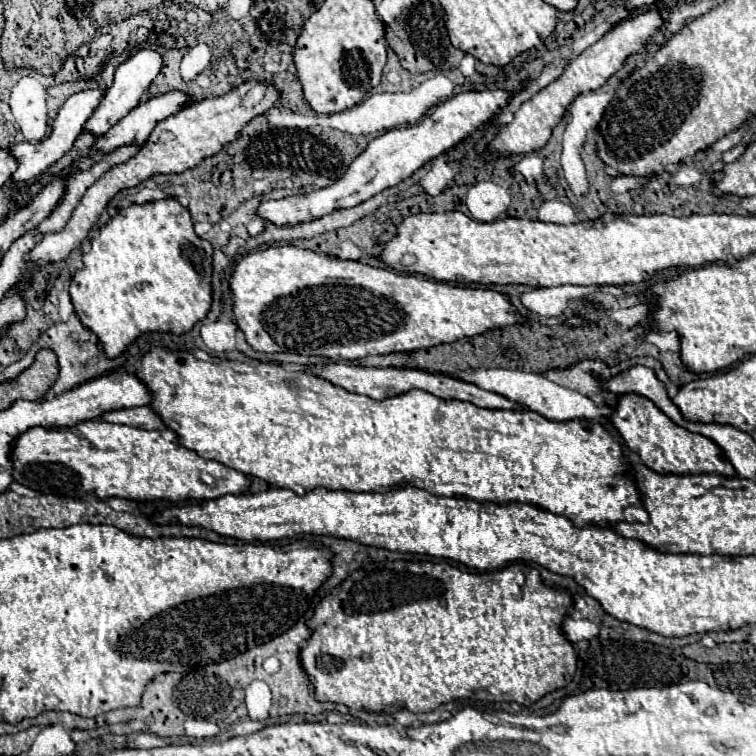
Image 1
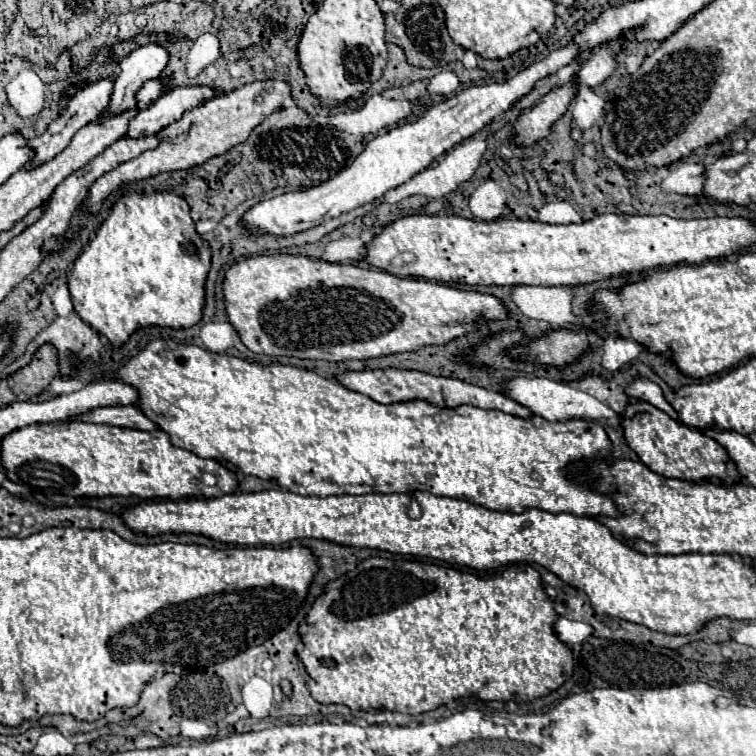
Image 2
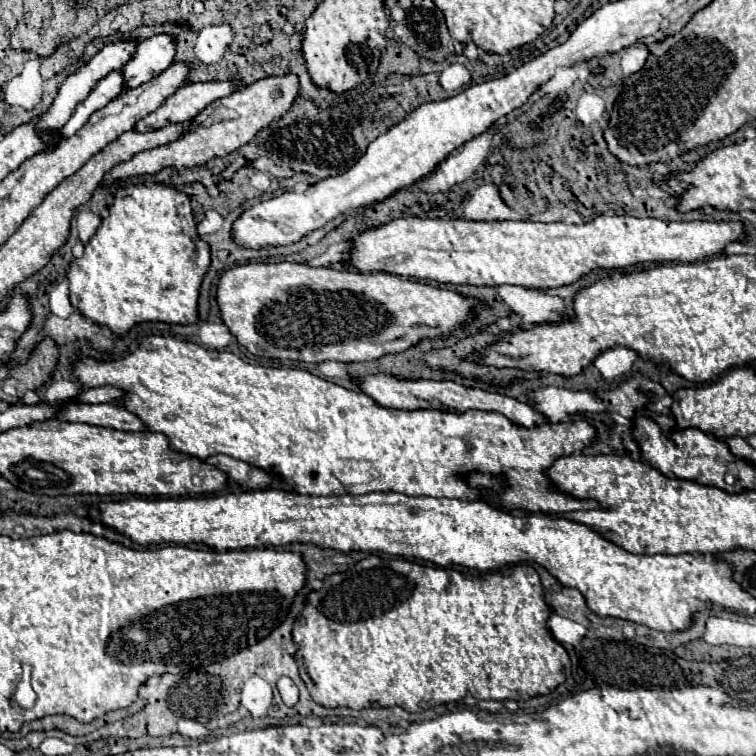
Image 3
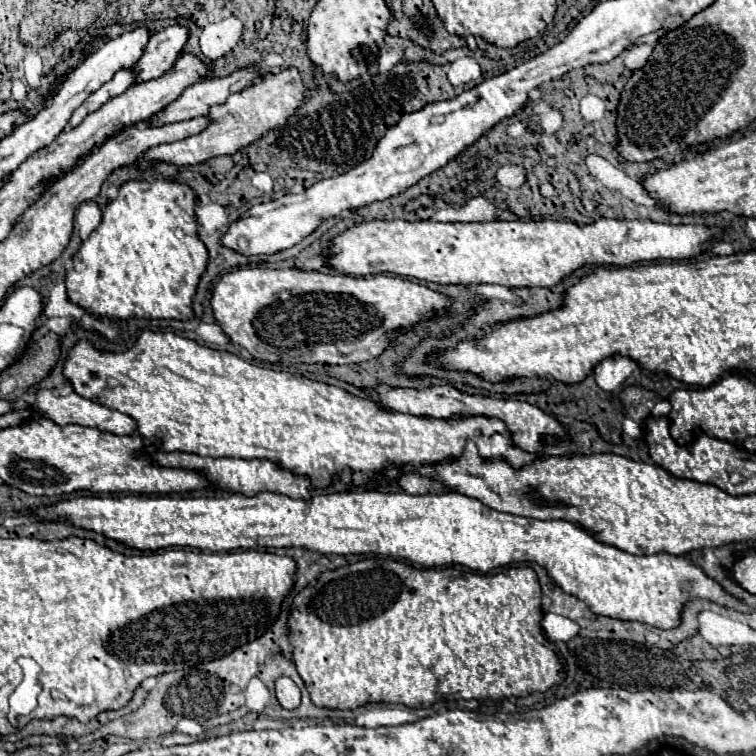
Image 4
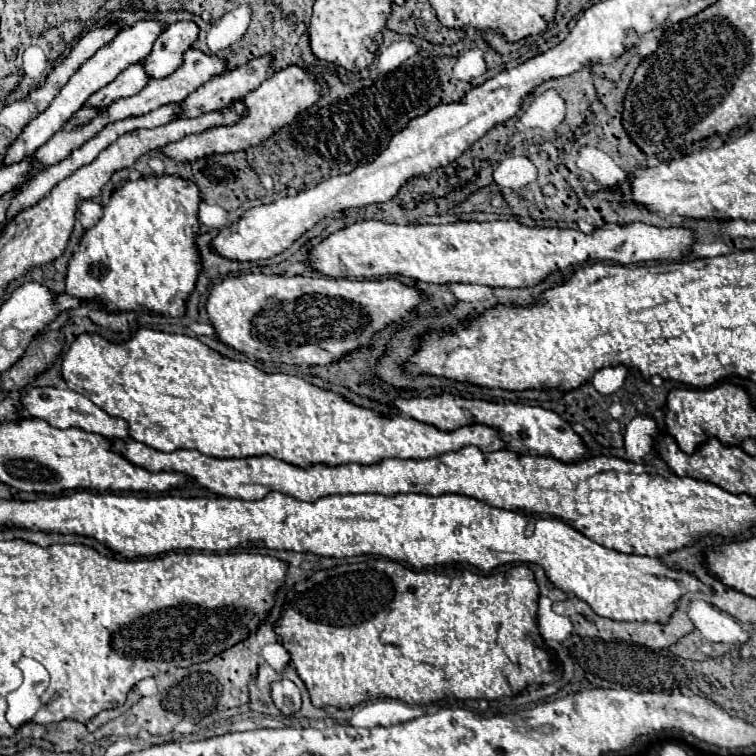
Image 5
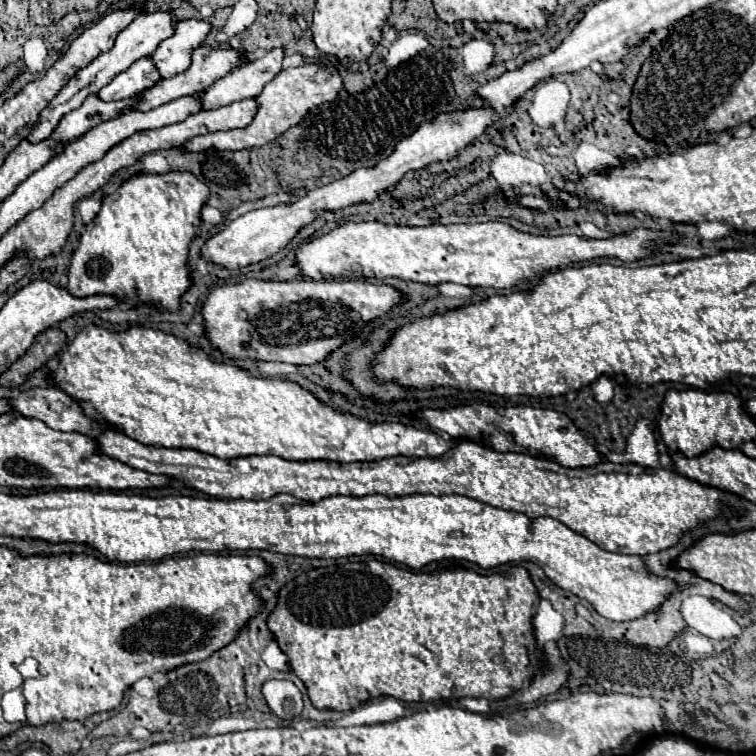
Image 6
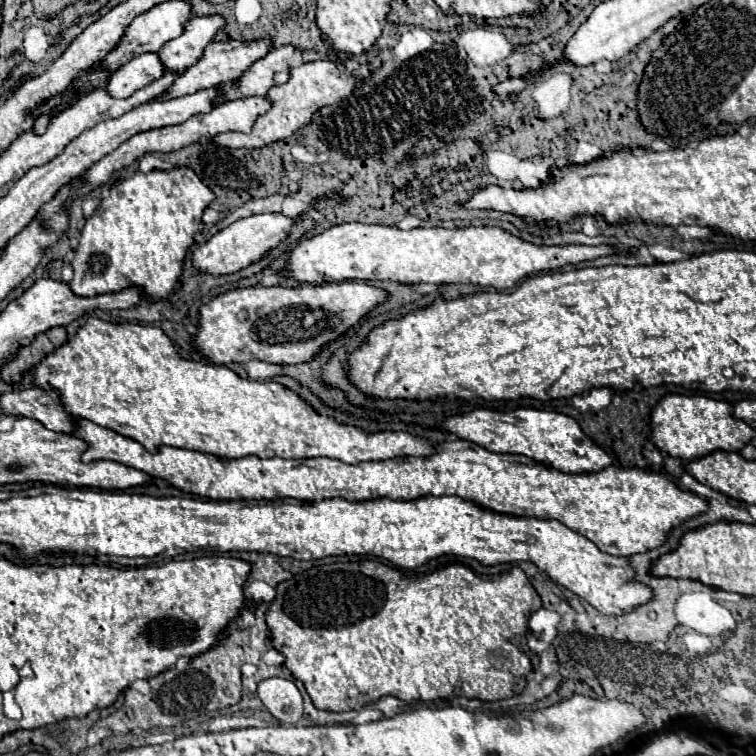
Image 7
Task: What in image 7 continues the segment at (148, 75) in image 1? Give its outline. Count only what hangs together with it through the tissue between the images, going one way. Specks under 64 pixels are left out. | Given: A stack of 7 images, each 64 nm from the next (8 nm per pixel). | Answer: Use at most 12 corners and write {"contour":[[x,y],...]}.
{"contour":[[194,16],[158,52],[164,70],[182,72],[226,26],[224,16]]}

